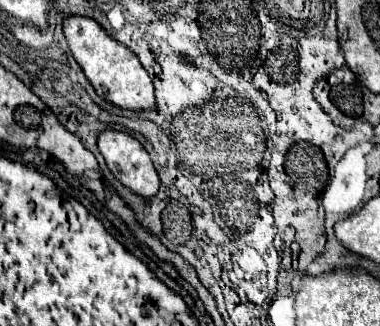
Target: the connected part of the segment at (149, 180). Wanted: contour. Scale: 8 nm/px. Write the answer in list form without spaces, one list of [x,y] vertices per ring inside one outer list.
[[[103,130],[99,132],[99,152],[111,170],[121,174],[121,182],[137,194],[153,196],[159,190],[159,174],[151,156],[141,142],[125,132]]]

